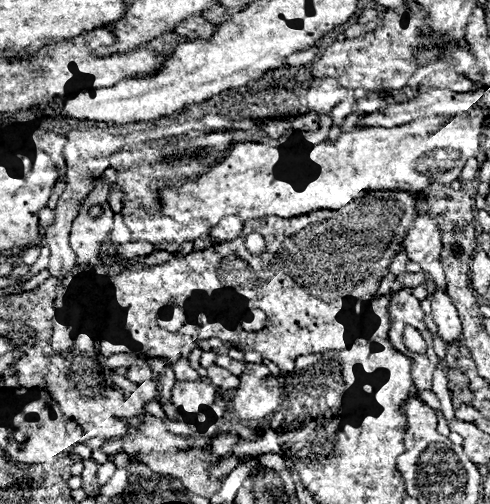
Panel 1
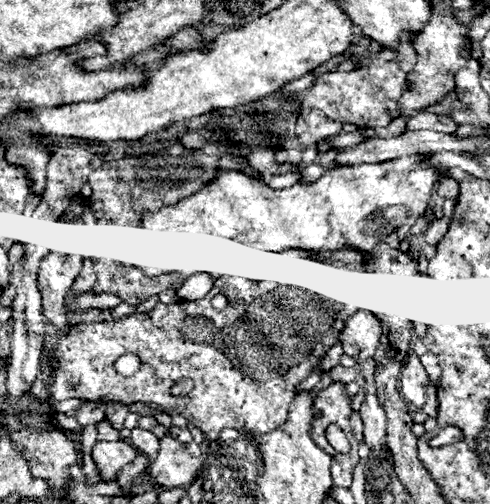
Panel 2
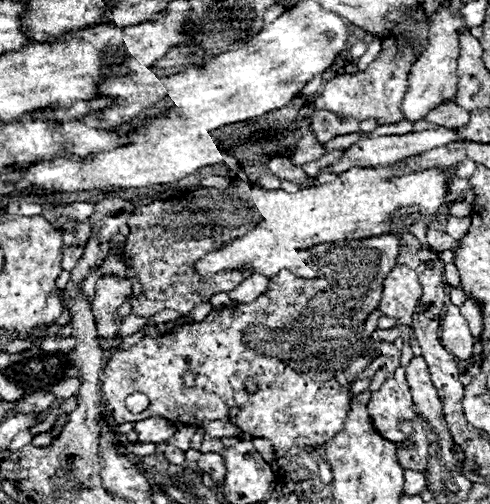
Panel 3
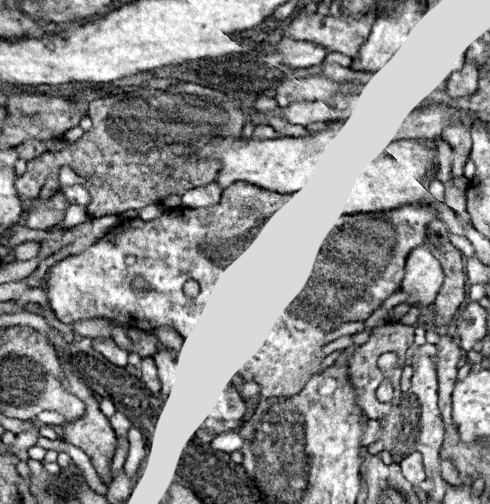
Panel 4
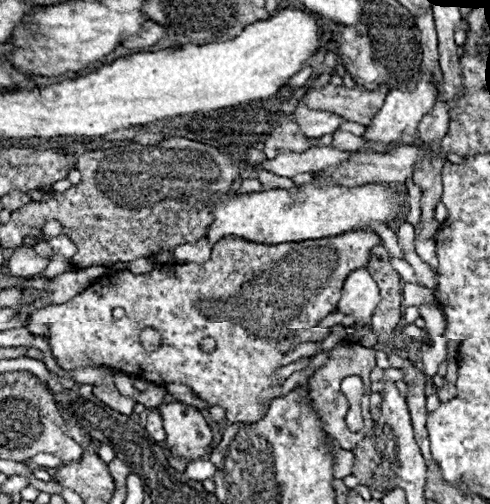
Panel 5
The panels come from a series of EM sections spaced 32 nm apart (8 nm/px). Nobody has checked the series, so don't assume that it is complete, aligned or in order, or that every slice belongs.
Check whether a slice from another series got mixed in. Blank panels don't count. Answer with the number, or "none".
none

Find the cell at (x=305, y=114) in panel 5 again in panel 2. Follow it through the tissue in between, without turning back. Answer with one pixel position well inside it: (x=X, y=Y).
(x=312, y=127)

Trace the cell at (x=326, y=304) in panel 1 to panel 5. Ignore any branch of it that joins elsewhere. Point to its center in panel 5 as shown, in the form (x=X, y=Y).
(x=248, y=298)

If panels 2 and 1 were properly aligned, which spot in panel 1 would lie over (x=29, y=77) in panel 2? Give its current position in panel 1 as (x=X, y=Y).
(x=39, y=68)

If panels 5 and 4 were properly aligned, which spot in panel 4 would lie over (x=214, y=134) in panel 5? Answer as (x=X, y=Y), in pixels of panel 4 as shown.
(x=223, y=80)

